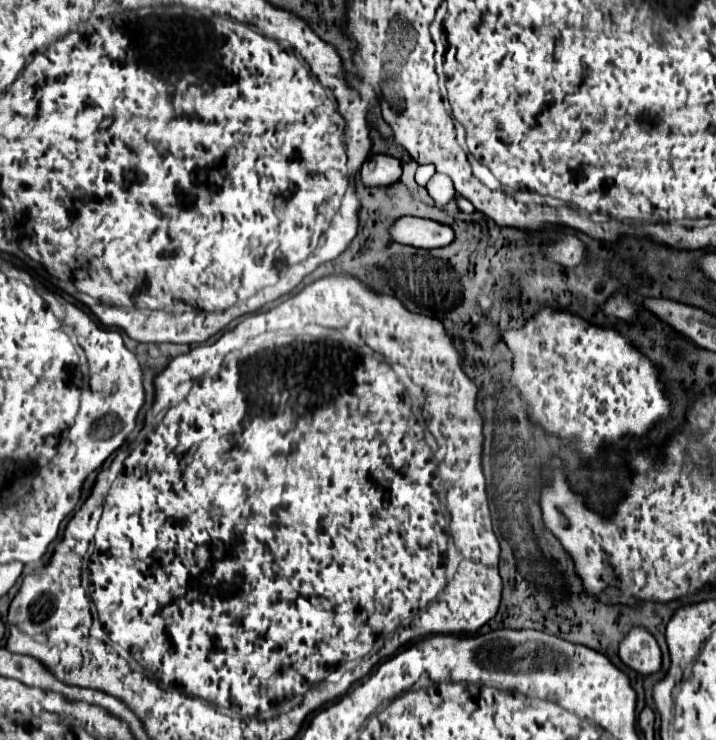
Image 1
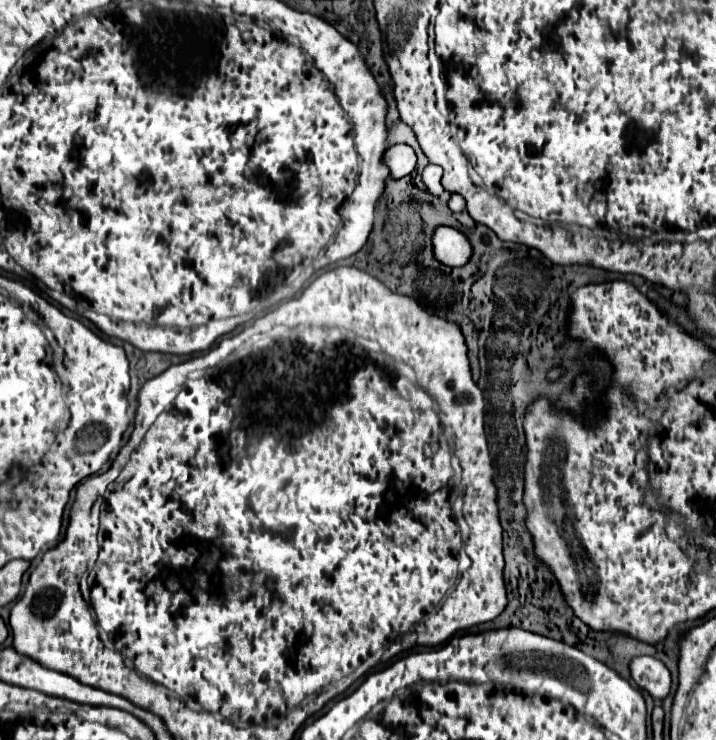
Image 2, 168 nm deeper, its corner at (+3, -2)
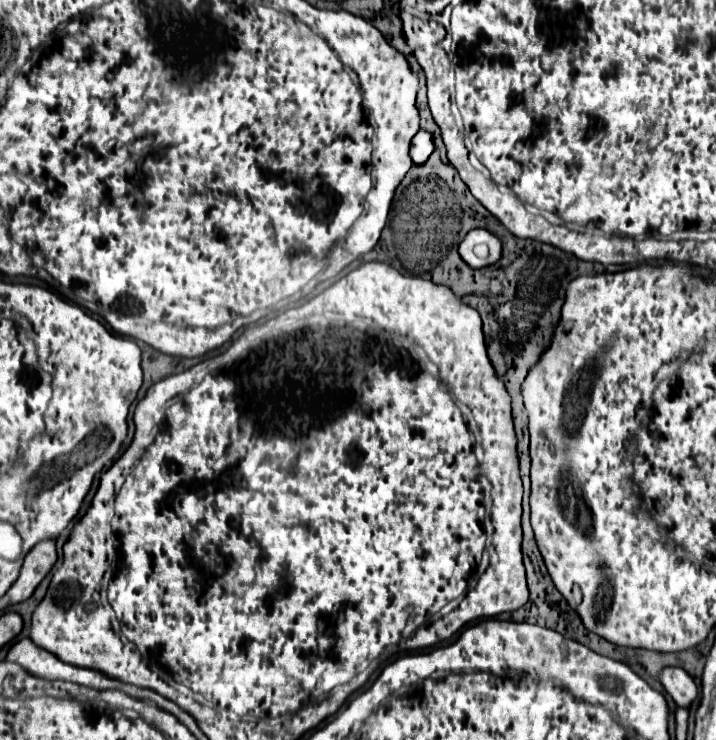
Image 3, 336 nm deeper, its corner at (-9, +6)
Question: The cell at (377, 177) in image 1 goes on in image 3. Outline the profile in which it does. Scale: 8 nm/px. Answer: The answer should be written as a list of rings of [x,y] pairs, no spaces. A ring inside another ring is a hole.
[[[420,130],[410,144],[410,156],[414,160],[414,164],[424,164],[428,160],[428,156],[434,152],[434,142],[432,142],[432,134],[426,130]]]

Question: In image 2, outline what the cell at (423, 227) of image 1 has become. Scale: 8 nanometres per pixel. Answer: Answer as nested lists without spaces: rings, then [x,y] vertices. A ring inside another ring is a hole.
[[[438,226],[432,234],[432,248],[436,260],[448,266],[464,266],[472,254],[468,238],[450,226]]]

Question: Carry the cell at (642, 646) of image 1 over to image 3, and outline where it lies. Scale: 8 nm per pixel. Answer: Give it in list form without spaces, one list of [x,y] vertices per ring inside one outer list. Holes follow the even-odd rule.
[[[664,668],[660,672],[660,682],[674,698],[674,702],[682,708],[690,708],[690,704],[698,696],[698,686],[682,668]]]

